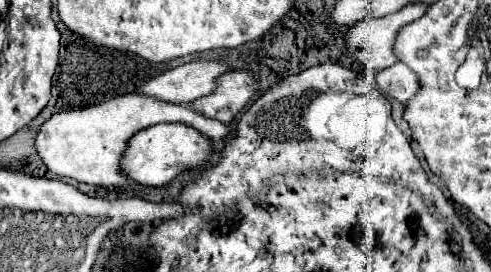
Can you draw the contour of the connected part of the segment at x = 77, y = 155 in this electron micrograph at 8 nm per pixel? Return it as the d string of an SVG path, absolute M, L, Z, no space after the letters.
M125 94L91 108L71 108L53 114L47 122L41 124L37 132L35 150L47 170L57 176L95 186L125 186L131 182L119 172L119 158L129 138L141 128L163 122L179 122L191 128L199 128L199 132L211 140L223 140L229 134L229 128L225 124L201 116L187 104L169 104L161 100L149 100L149 96L141 94Z

